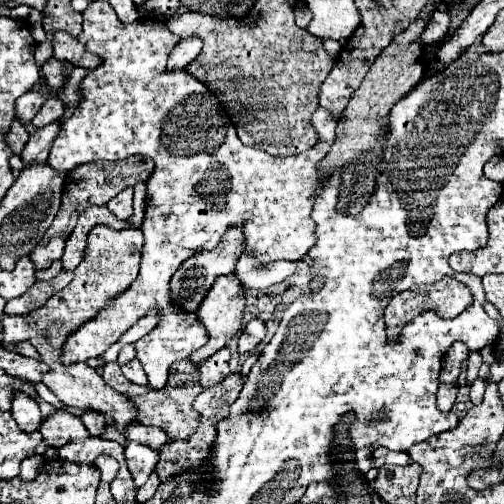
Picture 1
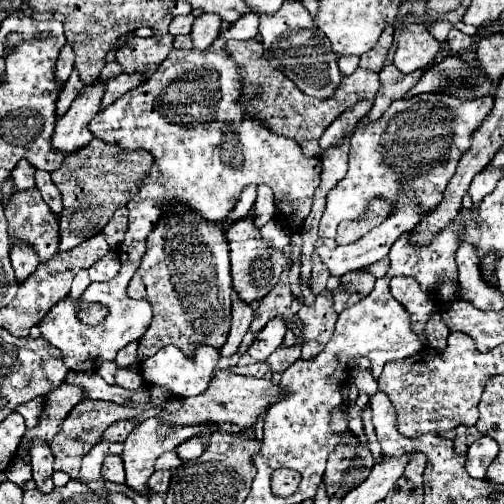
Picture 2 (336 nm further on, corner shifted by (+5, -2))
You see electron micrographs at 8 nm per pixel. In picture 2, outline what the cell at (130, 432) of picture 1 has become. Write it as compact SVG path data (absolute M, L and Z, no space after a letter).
M201 437L197 439L187 439L187 443L181 443L177 447L179 459L181 461L189 461L189 459L197 459L197 455L201 455L205 451L205 443L201 441Z

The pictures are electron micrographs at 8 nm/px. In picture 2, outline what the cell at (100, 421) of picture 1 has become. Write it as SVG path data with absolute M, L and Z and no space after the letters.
M107 455L103 461L103 479L113 481L113 483L125 483L125 471L123 471L123 461L119 455Z

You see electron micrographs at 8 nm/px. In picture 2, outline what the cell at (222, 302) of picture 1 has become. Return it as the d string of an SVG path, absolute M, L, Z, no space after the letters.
M249 211L249 215L245 219L235 221L229 229L227 229L227 243L229 243L229 257L231 257L231 279L233 279L233 289L237 295L241 295L241 299L249 305L261 301L279 281L281 271L287 267L289 259L285 257L285 253L281 251L273 251L269 249L263 239L259 229L253 225L253 211Z

